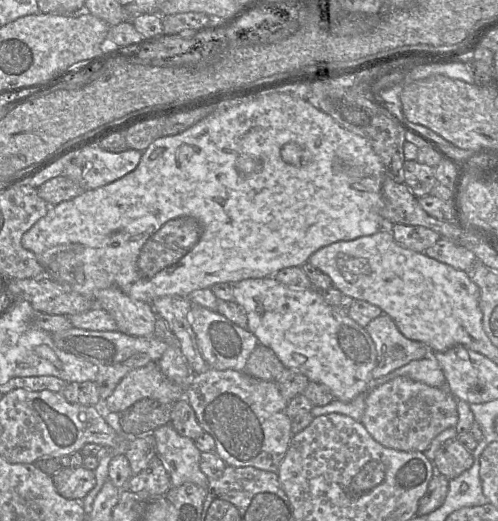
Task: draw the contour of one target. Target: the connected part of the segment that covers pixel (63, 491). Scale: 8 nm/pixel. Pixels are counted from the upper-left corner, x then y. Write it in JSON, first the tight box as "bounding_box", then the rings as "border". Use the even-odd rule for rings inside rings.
{"bounding_box":[51,467,96,501],"border":[[[62,467],[51,476],[57,492],[67,499],[81,501],[96,484],[94,470],[78,467]]]}

